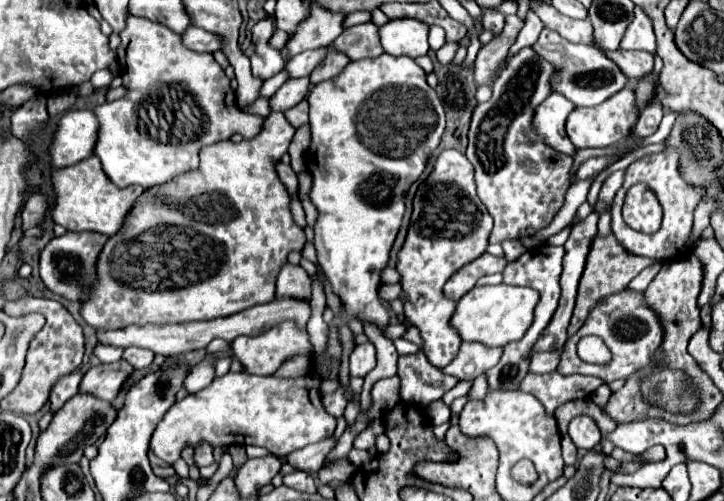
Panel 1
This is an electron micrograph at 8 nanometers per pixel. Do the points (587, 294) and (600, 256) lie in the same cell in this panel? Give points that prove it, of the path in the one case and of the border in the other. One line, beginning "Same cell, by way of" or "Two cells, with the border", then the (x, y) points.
Same cell, by way of (587, 274)

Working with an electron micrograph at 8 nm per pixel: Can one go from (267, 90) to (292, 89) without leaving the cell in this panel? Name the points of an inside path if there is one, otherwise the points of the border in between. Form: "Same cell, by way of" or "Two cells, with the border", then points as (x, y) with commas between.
Two cells, with the border (268, 99), (289, 79)

